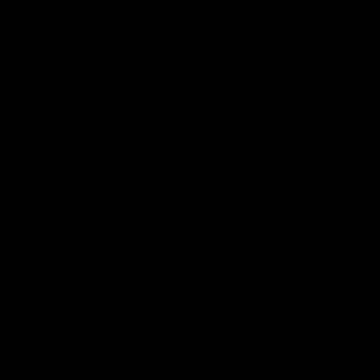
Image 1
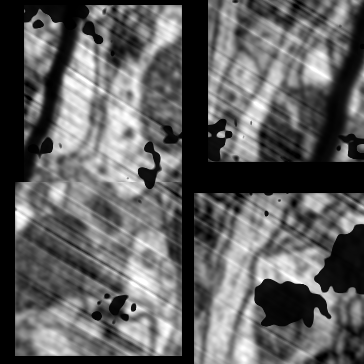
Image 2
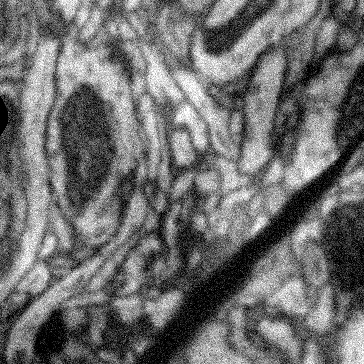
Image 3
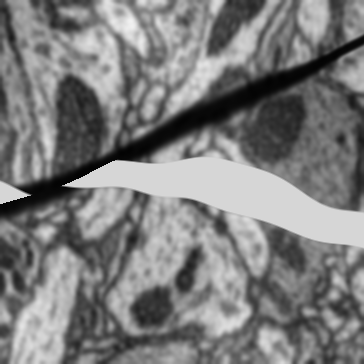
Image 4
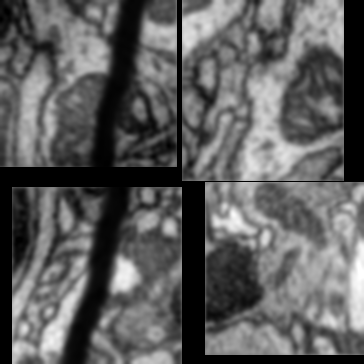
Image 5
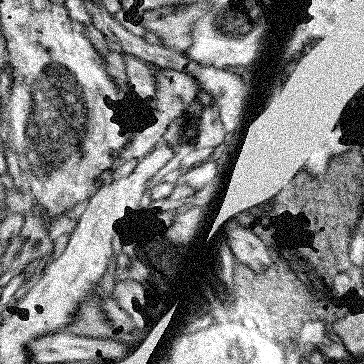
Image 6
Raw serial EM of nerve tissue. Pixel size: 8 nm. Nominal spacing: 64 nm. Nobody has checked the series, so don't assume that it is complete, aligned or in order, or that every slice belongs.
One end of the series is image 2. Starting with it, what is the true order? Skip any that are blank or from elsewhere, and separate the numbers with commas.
2, 3, 5, 6, 4

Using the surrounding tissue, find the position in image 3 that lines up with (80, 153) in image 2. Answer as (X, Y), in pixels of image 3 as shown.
(268, 173)

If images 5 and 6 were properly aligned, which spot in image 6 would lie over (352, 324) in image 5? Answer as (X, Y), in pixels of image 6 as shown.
(349, 346)

